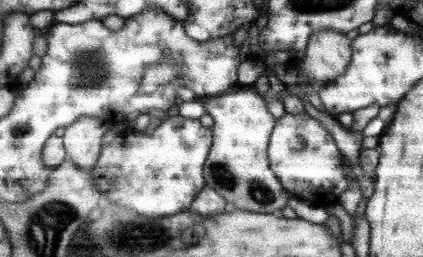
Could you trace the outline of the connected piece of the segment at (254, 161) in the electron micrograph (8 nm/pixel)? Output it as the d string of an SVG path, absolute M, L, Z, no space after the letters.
M237 90L236 92L219 96L207 96L197 99L202 103L206 113L214 120L212 131L215 133L215 143L212 144L210 155L203 167L203 176L207 178L208 187L216 189L228 203L234 203L236 209L254 213L276 213L281 211L288 199L292 197L274 175L269 166L268 146L278 120L270 114L267 102L262 95L251 90Z

